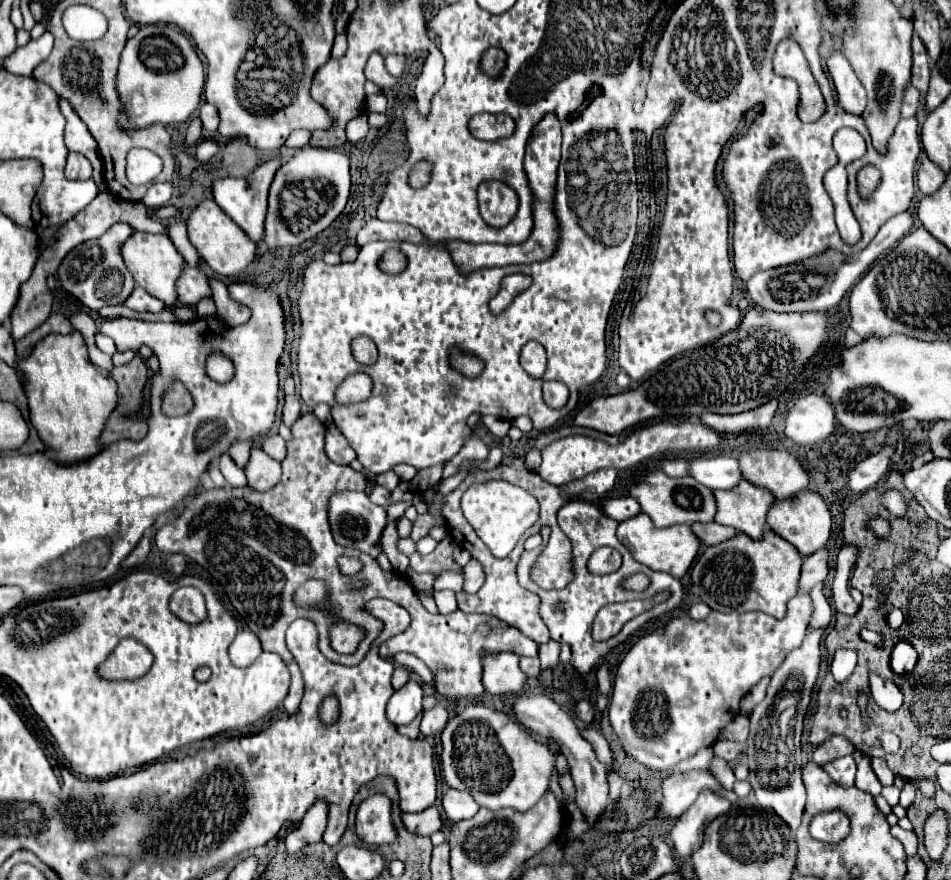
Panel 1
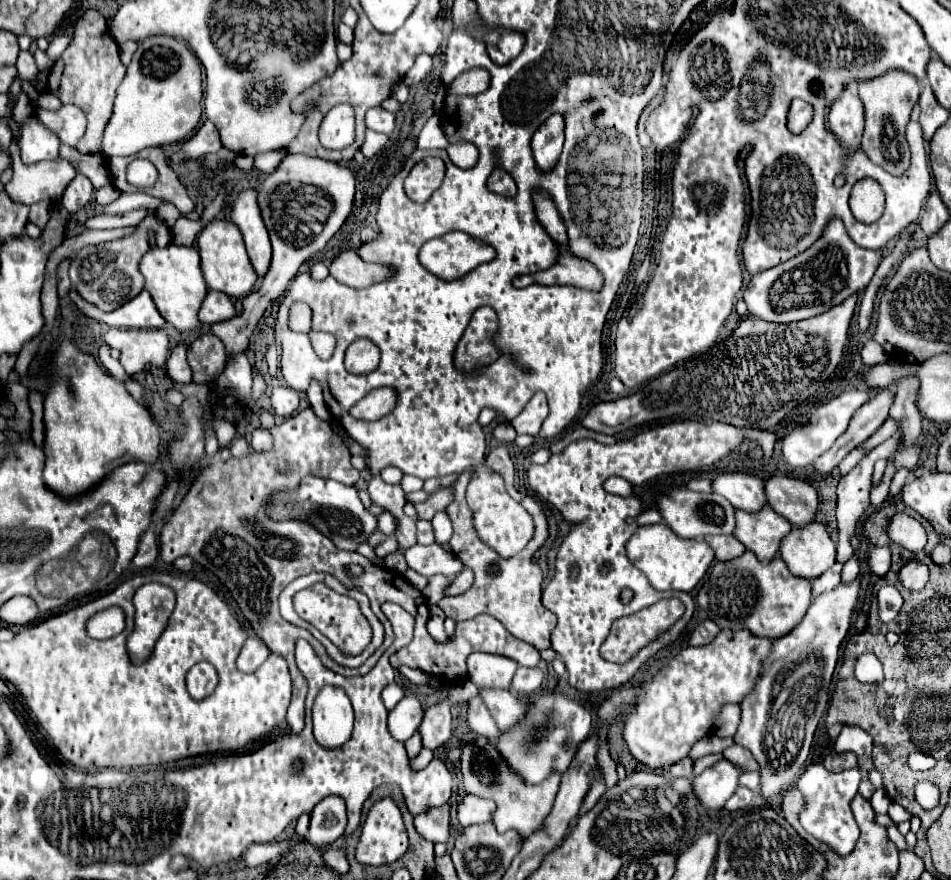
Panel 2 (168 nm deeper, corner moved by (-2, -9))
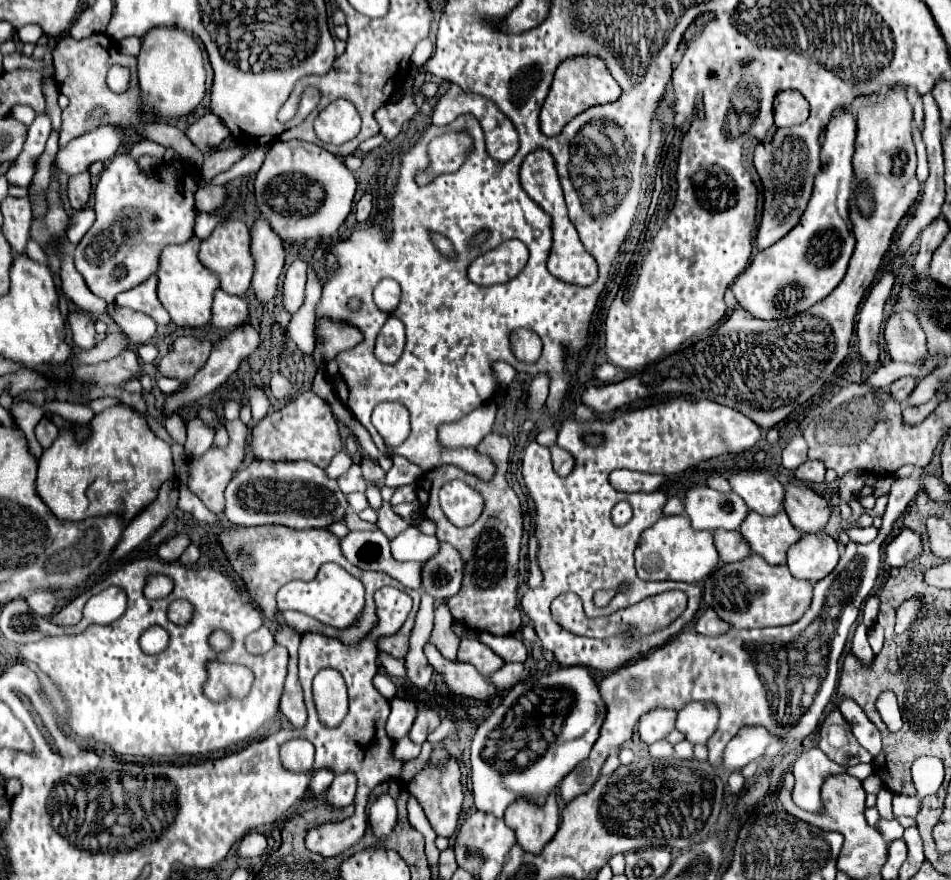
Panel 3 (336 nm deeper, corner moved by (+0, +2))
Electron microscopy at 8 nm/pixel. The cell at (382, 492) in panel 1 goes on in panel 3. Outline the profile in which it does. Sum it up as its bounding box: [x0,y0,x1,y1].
[337,465,367,495]

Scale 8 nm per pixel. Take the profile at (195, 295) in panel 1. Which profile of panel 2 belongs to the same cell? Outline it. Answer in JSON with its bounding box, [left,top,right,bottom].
[199,290,235,324]

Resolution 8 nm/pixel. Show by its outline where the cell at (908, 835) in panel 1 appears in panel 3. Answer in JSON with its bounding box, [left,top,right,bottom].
[877,787,893,819]

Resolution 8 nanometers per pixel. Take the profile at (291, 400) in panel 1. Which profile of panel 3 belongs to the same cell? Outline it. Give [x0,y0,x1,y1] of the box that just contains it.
[269,373,293,399]

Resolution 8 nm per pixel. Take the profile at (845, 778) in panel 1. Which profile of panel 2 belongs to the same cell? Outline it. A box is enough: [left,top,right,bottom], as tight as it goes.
[797,764,861,856]

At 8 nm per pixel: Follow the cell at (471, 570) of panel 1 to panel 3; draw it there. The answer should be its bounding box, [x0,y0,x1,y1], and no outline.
[421,543,463,603]

